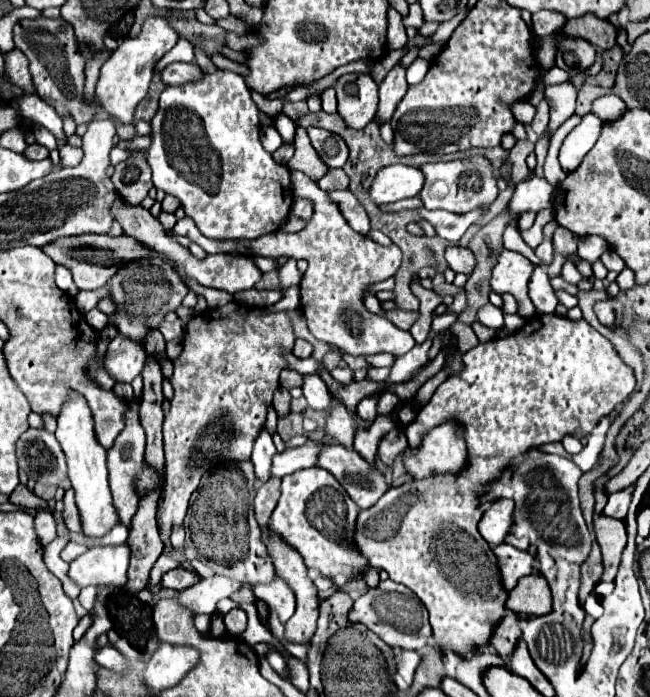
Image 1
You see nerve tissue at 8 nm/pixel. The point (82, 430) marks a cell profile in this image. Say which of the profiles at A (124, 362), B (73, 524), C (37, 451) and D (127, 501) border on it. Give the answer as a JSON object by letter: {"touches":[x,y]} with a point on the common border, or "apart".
{"A":"apart","B":{"touches":[77,509]},"C":{"touches":[64,454]},"D":{"touches":[110,488]}}

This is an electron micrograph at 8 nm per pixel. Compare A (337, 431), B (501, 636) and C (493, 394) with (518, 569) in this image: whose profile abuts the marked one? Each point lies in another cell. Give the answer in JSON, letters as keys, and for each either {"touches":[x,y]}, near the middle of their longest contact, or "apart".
{"A":"apart","B":"apart","C":{"touches":[499,569]}}

